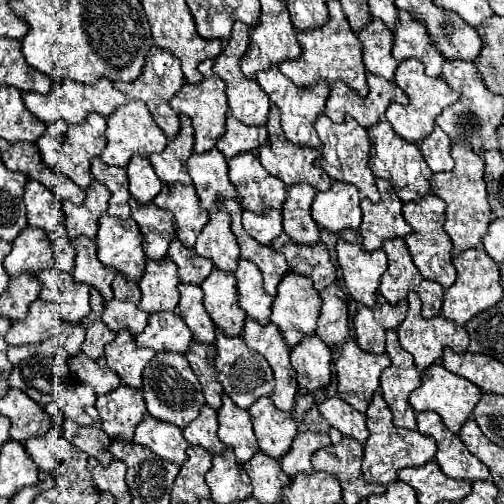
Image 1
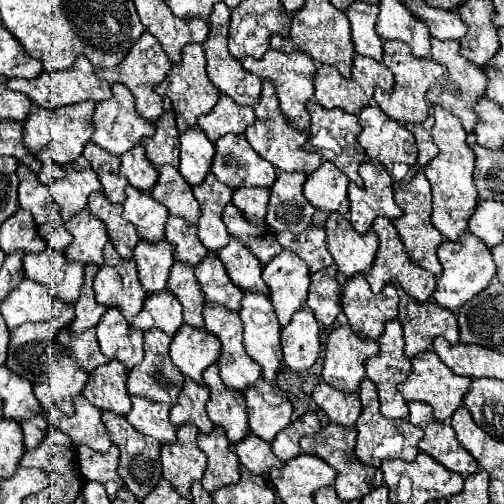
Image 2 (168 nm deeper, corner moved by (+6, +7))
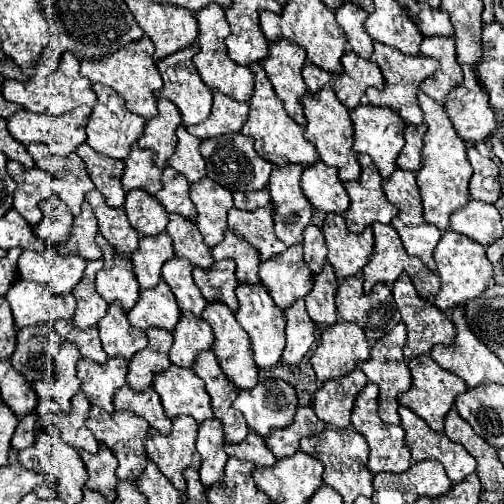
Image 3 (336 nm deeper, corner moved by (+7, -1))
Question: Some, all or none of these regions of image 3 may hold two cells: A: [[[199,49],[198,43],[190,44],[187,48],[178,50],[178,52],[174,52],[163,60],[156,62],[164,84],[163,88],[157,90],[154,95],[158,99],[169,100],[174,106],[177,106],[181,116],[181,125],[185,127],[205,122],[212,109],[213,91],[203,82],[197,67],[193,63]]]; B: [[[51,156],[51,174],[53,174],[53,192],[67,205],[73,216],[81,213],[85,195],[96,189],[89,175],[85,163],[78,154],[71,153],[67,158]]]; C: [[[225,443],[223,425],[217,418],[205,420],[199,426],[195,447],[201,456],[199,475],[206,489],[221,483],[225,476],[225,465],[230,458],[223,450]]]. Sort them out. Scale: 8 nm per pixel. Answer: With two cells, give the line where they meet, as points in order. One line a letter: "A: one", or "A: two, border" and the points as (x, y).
A: one
B: one
C: one

